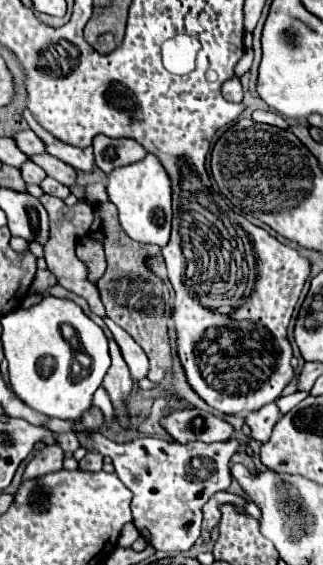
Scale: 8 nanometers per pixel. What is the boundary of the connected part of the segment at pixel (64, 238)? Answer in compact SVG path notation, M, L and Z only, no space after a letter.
M42 195L42 197L40 197L40 203L44 205L44 209L46 209L48 215L50 215L50 217L48 217L48 219L50 219L50 239L48 239L48 243L44 245L44 259L46 259L46 263L48 263L50 273L56 275L58 283L60 283L64 289L68 289L68 291L72 291L72 293L84 297L84 299L88 301L90 309L92 309L98 317L104 317L106 313L104 313L104 305L102 305L102 301L100 301L98 289L94 287L94 283L88 281L88 277L86 277L86 275L88 275L86 265L84 265L84 263L76 257L76 253L74 253L78 235L84 235L84 233L90 231L90 225L92 225L92 205L88 205L86 201L78 201L76 205L68 207L62 199L52 197L52 195Z

